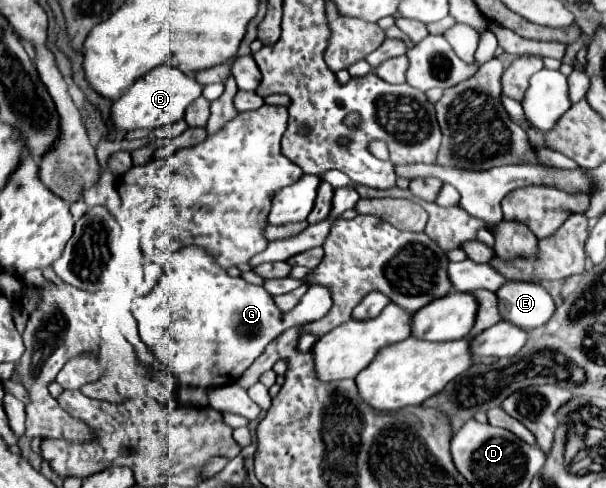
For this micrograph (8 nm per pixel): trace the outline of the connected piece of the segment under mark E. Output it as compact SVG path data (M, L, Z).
M506 282L496 296L504 320L512 320L512 324L520 324L524 330L546 324L556 310L550 292L536 282Z

